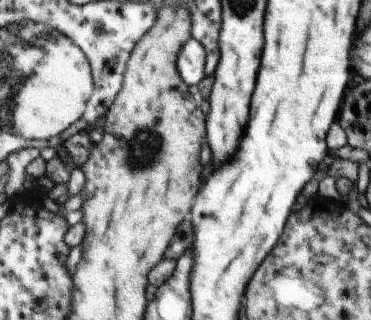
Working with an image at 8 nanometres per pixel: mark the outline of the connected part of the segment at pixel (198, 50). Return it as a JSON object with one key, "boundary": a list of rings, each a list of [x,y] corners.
{"boundary":[[[190,38],[184,44],[177,59],[177,70],[188,87],[198,85],[206,77],[206,56],[206,52],[198,40]]]}

